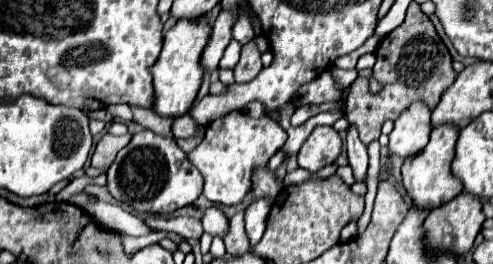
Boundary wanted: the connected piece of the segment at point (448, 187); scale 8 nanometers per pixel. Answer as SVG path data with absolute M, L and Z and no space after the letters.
M441 125L435 127L431 131L431 139L425 145L425 149L421 153L417 153L415 157L405 159L403 167L401 167L401 175L403 175L403 185L407 189L407 195L411 197L413 205L417 209L425 209L431 211L435 207L445 205L447 201L451 201L453 197L457 197L461 193L459 183L455 181L455 177L451 177L451 161L455 157L455 143L457 143L457 135L459 129L455 125Z

